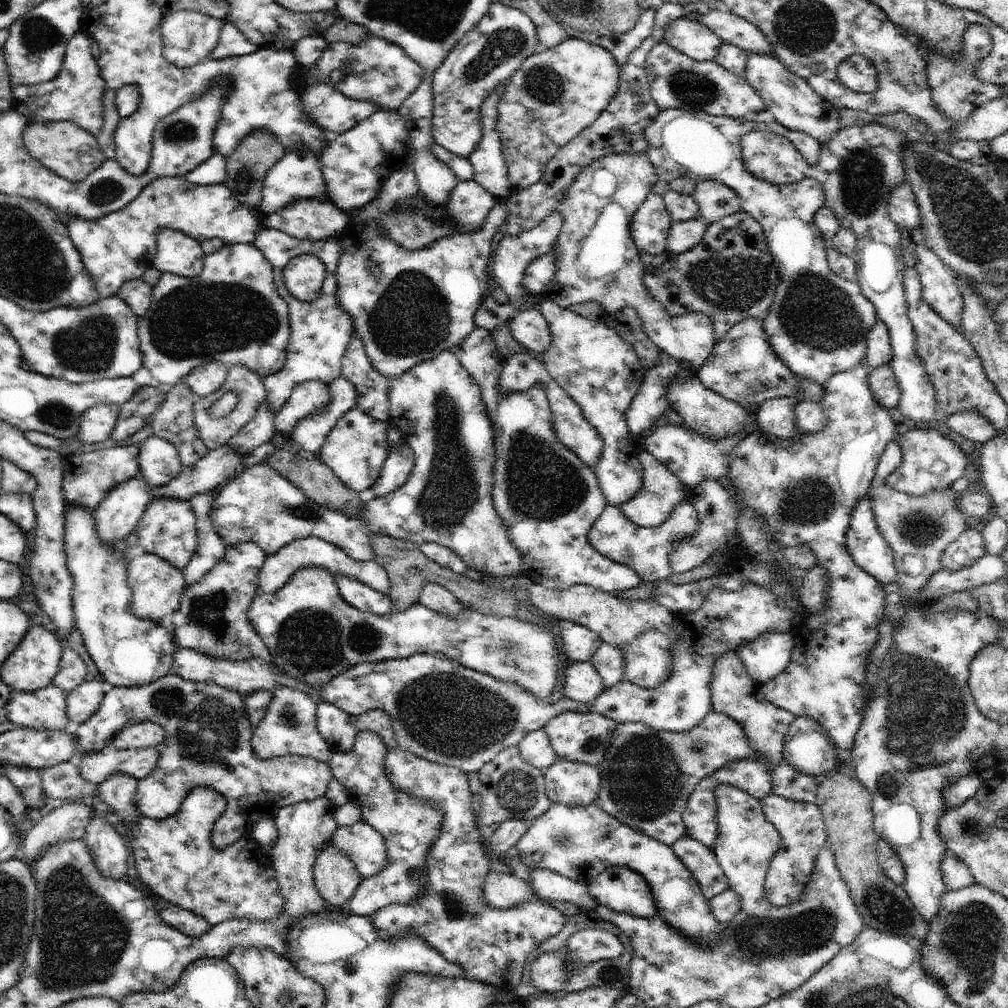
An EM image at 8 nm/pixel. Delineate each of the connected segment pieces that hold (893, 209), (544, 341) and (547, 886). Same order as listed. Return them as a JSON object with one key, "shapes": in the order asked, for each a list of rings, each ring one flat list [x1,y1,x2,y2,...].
{"shapes":[[[906,182,900,183,890,193,887,209,889,217,900,229,907,229,908,232,911,232,913,228,916,228,921,223,919,206,915,194]],[[536,306,516,310,511,320,507,320,507,326,512,336,535,356,546,351,551,343,548,321]],[[534,869,529,872,529,876,528,884,538,899,547,903,570,901,590,913,596,911,598,904,589,894,588,884,571,881,548,869]]]}

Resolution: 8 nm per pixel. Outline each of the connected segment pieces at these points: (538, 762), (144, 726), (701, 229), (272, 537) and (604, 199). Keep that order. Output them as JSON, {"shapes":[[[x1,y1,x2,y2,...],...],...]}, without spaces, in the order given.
{"shapes":[[[544,729,530,731,518,744,520,756,542,771,558,760]],[[134,723,124,726,111,740,118,750,160,746,165,742,166,731,156,723]],[[701,218,673,221,667,238,667,252,674,255,692,250,704,236,707,223]],[[451,349,441,352,430,360,416,364,398,378,391,379,388,404,388,424,398,427,405,434,405,442,413,452,411,473,398,490,364,503,365,509,355,519,310,500,301,488,263,460,245,468,216,492,209,517,224,546,228,548,253,542,268,556,276,554,278,549,292,541,318,537,338,545,354,560,372,561,371,538,378,533,386,533,417,545,436,543,445,546,462,559,469,569,479,573,496,578,517,577,521,573,522,557,493,505,493,464,496,456,493,422,482,400,480,387,467,368]],[[636,153,636,154,611,154,600,158,600,160,595,160,590,166,587,166,578,177,575,178,575,181,567,188,567,193,563,194,563,199,557,204,555,212,559,212,563,218,563,225,561,226,554,252,555,252,555,275,551,276,551,281,547,282,546,288,544,288,542,293,539,293,538,296,542,300,551,300,554,304,560,306,563,309,569,309,571,306,574,306,578,303,583,302,599,302,608,313,618,313,619,310,623,308,630,307,636,309,640,320,643,322,643,329,648,335,648,338,651,338,655,345,659,348,660,351,669,354,671,357,674,357,678,362,682,361,683,363,688,363,694,370,695,374,697,370,704,364,704,361,711,355,712,349,716,344,713,332,713,324,710,318,706,314,696,311,693,313,686,313,685,315,680,315,679,317,671,317,666,309,660,304,645,288,643,285,643,264,640,260,640,250,637,247,637,244,633,241,631,235,631,222,632,217,635,215,635,212,640,208,640,205,646,200,646,197,651,193,652,186,656,184,656,181,659,180,659,176,656,174,655,166,652,164,652,161,649,159,647,153]]]}

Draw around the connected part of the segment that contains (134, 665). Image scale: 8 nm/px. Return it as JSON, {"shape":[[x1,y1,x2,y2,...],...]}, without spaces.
{"shape":[[80,507,66,508,65,553,67,567,74,581,72,598,75,627,81,633,87,651,103,681,110,682,114,687,143,687,169,674,173,665,173,654,178,647,173,641,172,626,169,622,162,624,139,619,128,610,133,595,133,590,127,583,128,547,129,543,124,541,116,545,102,544,96,532,93,513]]}

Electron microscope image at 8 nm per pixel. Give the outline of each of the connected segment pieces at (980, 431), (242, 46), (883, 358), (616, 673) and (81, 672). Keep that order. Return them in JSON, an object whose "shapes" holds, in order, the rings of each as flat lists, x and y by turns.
{"shapes":[[[978,411,953,414,946,422,952,430,964,436,966,440,972,440,978,444,983,445,997,435,993,424]],[[226,21,219,32,218,42,206,59,220,60,256,52,259,46,252,44,235,25]],[[878,320,866,334,867,349,863,364,872,370,888,365,892,360,891,338,885,322]],[[602,643,602,646,589,660,592,666,601,674,603,691,612,688,623,680,625,675,625,660,622,651,614,645]],[[65,646,61,654,58,672,51,683,68,694,86,680,86,674,88,674,88,670,84,660,76,651]]]}

